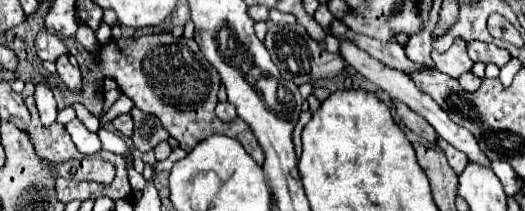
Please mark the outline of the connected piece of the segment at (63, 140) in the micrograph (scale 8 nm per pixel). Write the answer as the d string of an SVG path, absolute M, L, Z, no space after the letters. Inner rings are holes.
M28 96L26 106L30 110L31 122L28 126L28 136L34 142L34 148L38 158L56 166L56 164L64 164L68 160L82 160L84 156L76 150L70 134L66 132L66 128L58 122L54 122L52 126L42 126L36 108L36 102L32 96Z

